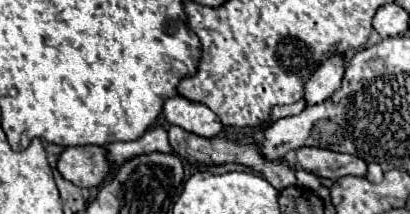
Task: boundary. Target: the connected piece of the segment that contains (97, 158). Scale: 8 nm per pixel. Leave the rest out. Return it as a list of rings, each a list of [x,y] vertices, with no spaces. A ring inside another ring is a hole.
[[[69,146],[61,152],[59,162],[57,162],[57,170],[61,172],[61,176],[65,180],[73,182],[79,188],[95,188],[109,176],[109,172],[113,170],[113,164],[107,158],[105,146]]]

